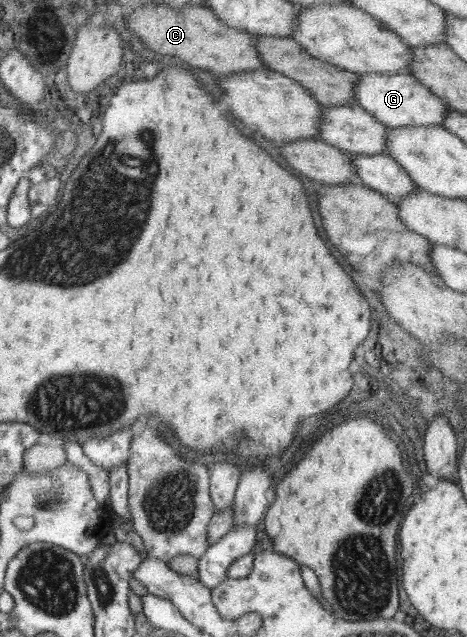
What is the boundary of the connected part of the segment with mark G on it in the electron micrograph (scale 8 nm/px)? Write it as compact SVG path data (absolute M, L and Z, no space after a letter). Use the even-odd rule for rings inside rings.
M358 73L361 80L356 86L356 104L373 113L378 121L390 128L409 125L438 125L450 111L445 102L433 94L422 82L410 74L390 75L378 73Z

